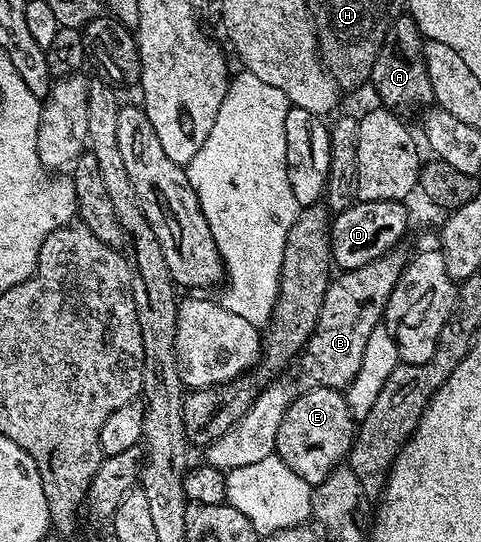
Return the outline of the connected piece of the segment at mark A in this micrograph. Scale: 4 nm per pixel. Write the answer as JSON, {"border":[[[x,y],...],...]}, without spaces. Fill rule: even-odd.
{"border":[[[400,16],[388,28],[384,36],[384,44],[380,44],[380,52],[376,56],[376,64],[372,64],[369,85],[374,86],[383,107],[395,112],[414,110],[417,106],[426,108],[434,102],[432,80],[428,76],[426,62],[422,59],[424,39],[418,31],[418,24],[409,16]]]}

